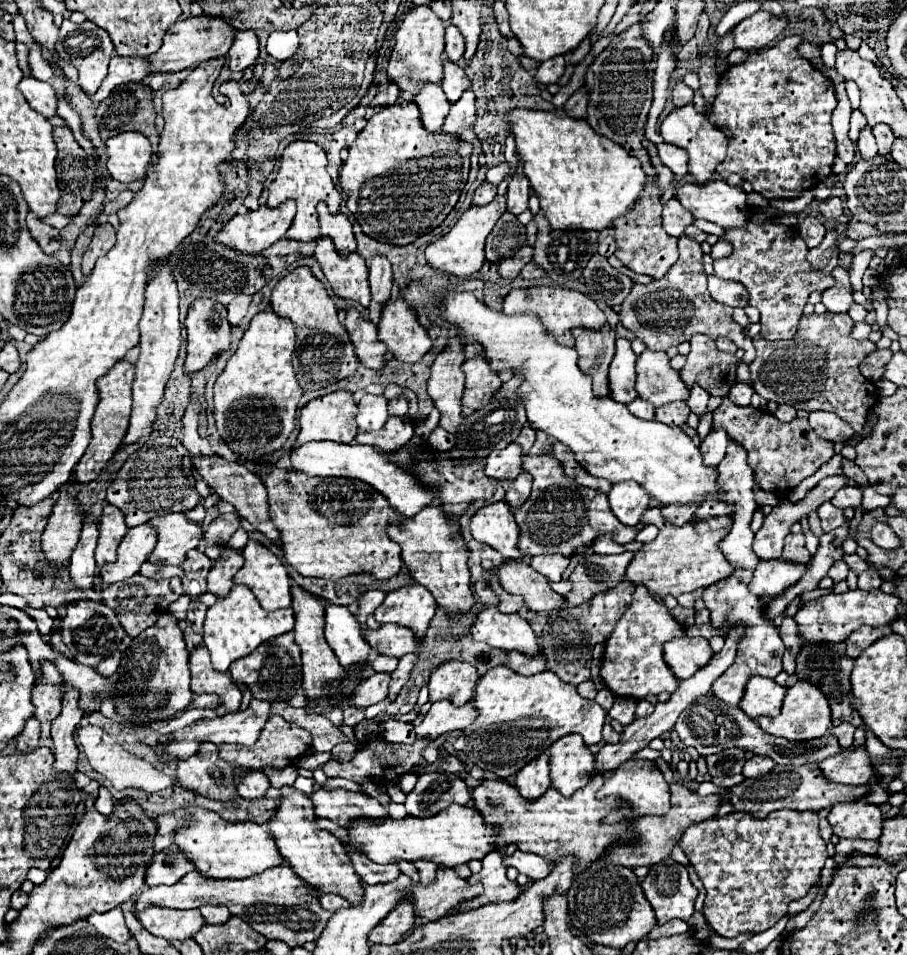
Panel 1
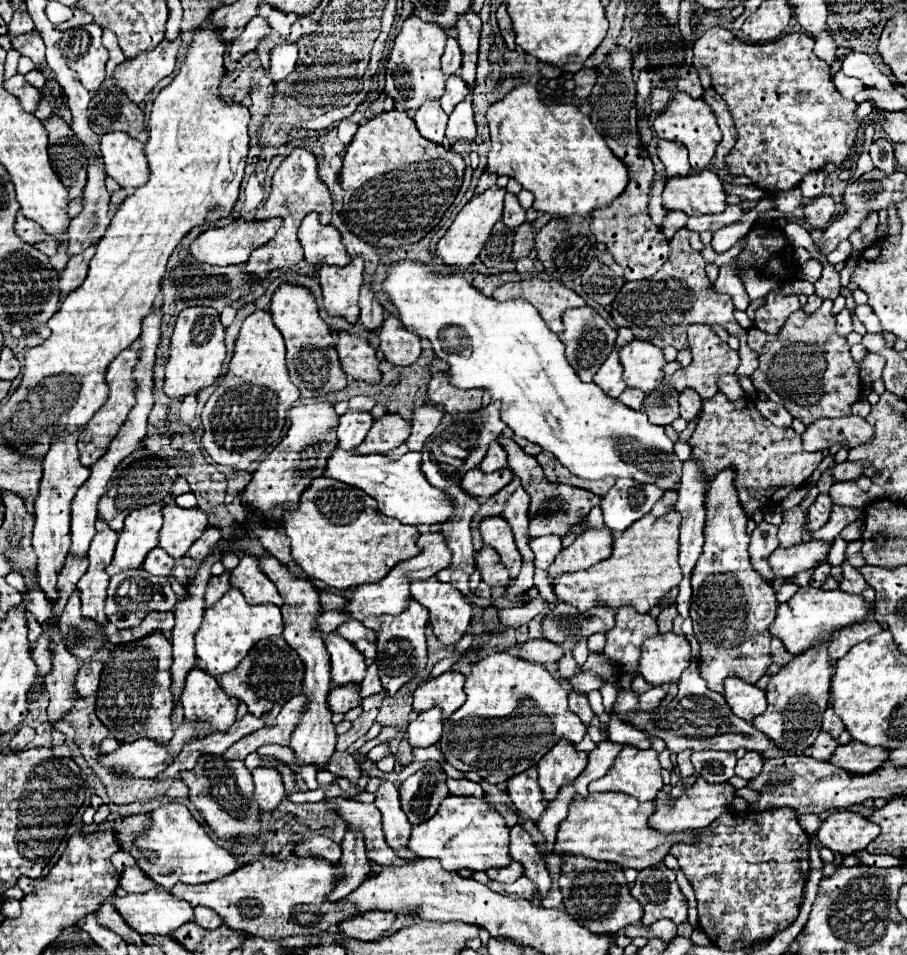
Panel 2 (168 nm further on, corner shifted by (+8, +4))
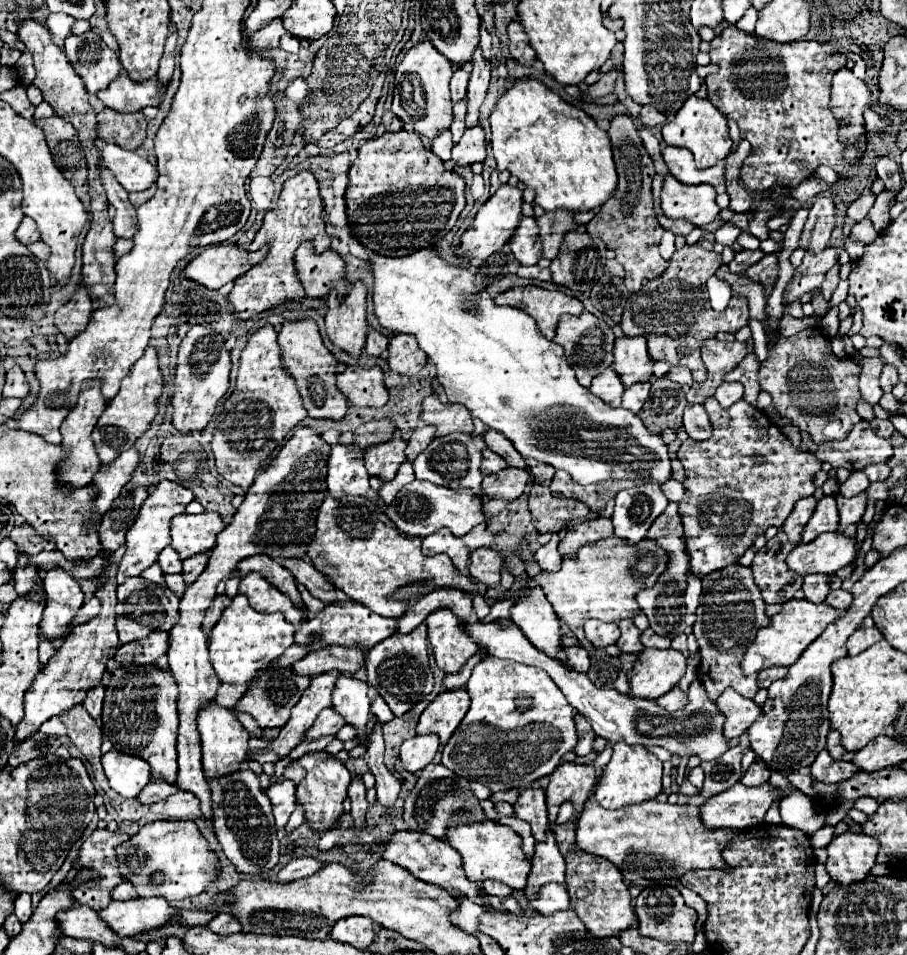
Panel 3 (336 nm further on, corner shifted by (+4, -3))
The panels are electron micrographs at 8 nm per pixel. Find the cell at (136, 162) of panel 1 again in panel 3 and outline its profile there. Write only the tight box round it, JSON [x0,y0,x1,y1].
[102,143,156,193]

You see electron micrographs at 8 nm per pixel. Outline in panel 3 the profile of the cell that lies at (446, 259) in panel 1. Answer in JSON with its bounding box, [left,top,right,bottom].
[458,185,522,259]

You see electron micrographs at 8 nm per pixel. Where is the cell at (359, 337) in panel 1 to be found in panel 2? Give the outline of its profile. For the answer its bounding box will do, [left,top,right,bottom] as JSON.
[336,332,382,384]

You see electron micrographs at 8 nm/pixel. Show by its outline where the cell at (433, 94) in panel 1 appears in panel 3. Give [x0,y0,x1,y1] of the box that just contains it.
[432,129,452,161]

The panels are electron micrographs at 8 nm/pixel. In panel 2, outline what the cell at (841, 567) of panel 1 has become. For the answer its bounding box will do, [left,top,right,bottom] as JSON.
[810,564,830,588]

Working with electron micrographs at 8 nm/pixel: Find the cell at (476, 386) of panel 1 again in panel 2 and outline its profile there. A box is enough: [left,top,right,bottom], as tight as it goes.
[428,374,482,414]

